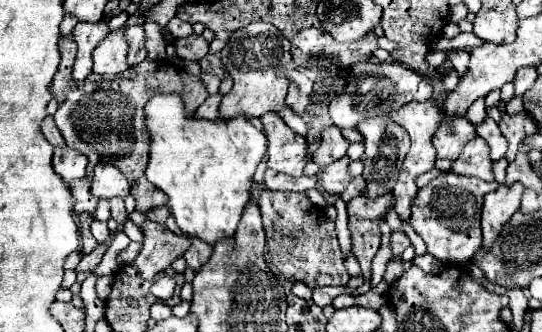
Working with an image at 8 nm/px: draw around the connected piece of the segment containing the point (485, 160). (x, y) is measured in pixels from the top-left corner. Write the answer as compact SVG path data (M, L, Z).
M475 137L463 147L463 153L451 171L467 177L479 177L483 181L495 181L491 165L493 161L489 159L489 145L481 137Z

